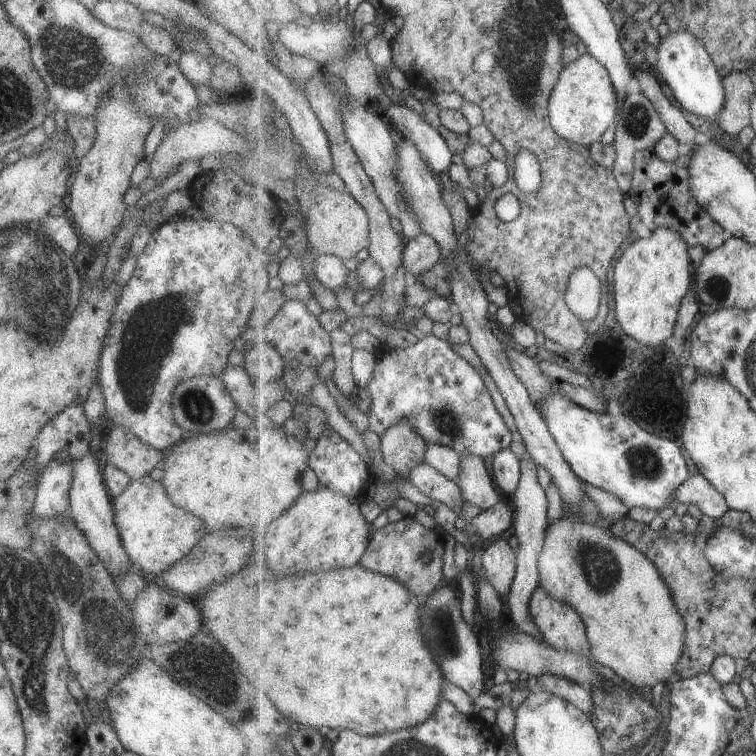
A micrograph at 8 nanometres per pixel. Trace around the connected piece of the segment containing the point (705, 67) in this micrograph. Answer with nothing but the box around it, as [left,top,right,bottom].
[655,29,726,121]

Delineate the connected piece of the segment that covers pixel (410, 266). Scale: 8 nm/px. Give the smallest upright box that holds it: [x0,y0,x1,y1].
[403,232,442,280]

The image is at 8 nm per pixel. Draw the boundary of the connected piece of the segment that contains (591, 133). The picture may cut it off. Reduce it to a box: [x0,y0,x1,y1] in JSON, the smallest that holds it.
[550,53,618,147]

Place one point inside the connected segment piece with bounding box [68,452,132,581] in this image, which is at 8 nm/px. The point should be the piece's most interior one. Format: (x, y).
(90, 508)

